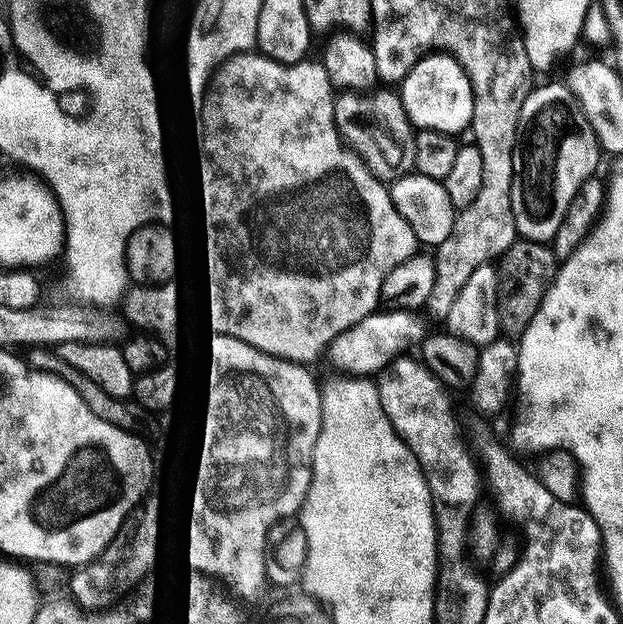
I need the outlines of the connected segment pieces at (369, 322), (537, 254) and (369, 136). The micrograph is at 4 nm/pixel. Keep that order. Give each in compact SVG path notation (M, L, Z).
M377 310L371 312L362 322L356 323L349 330L343 331L331 341L327 357L339 373L352 378L372 378L383 373L388 365L400 359L409 350L415 349L426 335L425 317L412 310Z
M518 238L514 241L504 255L499 257L498 271L498 318L500 330L505 337L519 338L530 326L534 314L538 314L540 303L552 280L556 277L558 257L548 244L539 244L533 240Z
M344 90L336 97L336 125L340 129L341 135L344 137L345 144L350 142L362 142L370 152L361 154L360 158L366 158L366 162L370 162L369 170L379 180L385 182L398 182L409 172L413 171L416 162L416 150L412 143L414 140L414 129L412 123L408 120L408 115L404 109L404 103L400 101L399 95L395 91L392 92L380 92L377 91L372 94L372 114L378 116L380 120L384 120L384 126L388 126L390 134L394 136L394 140L398 142L398 148L396 148L396 156L390 154L388 158L382 158L386 156L386 150L384 150L384 140L380 138L378 130L368 124L364 120L364 116L360 114L360 102L358 98L354 98L354 90Z

